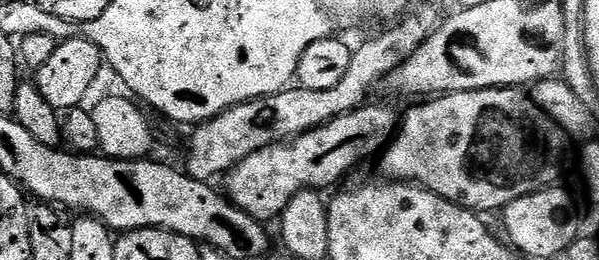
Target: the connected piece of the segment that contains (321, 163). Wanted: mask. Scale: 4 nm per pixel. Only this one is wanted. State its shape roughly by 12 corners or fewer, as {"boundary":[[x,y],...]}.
{"boundary":[[364,104],[226,174],[262,223],[303,189],[327,191],[380,152],[401,120]]}

